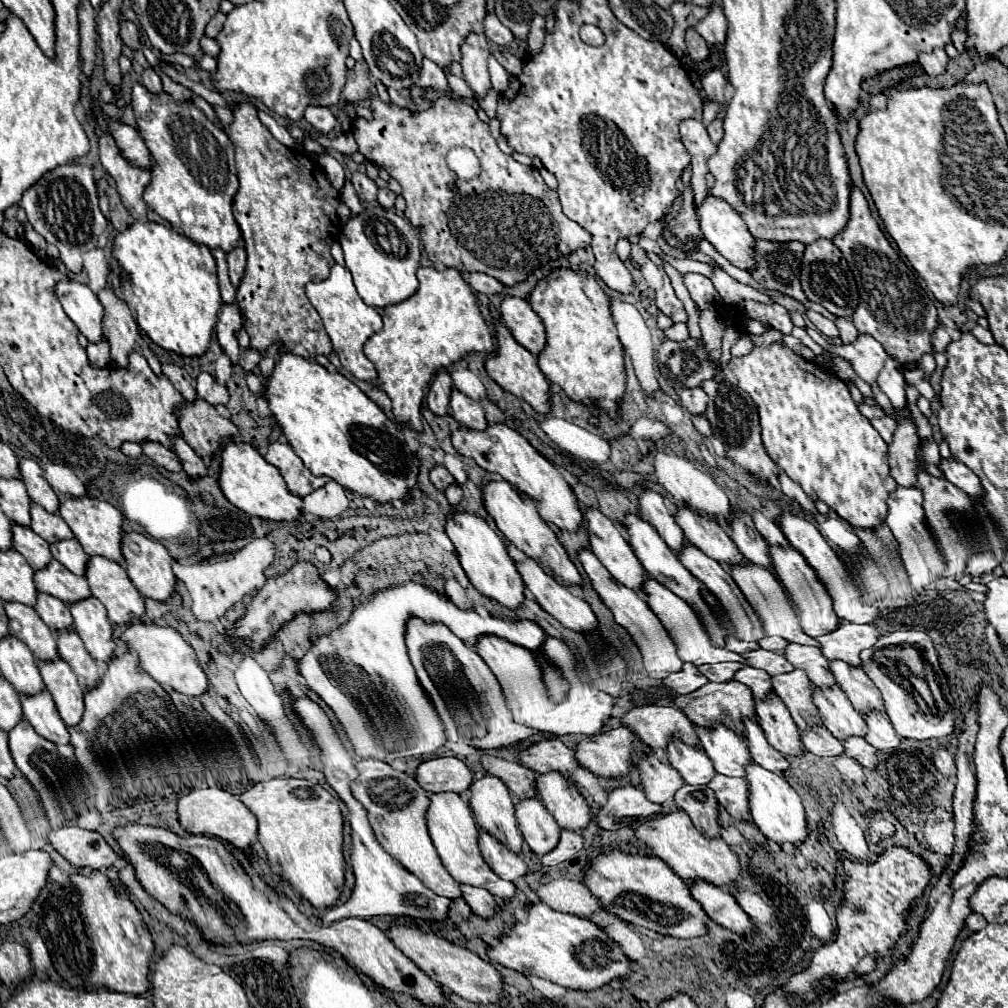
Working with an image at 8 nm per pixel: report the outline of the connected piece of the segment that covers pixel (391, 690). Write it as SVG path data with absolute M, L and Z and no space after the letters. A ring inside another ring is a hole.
M416 582L376 592L368 602L360 604L352 612L346 624L342 624L338 630L332 630L330 634L320 636L298 660L298 670L308 688L314 690L334 710L358 754L370 754L374 742L378 750L376 738L380 734L372 730L370 714L380 712L380 708L378 704L372 704L372 698L388 700L400 718L400 728L406 734L402 746L394 746L392 738L380 740L380 752L384 752L388 760L432 754L446 740L444 724L430 698L424 694L406 652L404 630L410 616L418 616L426 622L442 622L468 644L474 644L482 634L494 634L536 652L546 638L546 632L530 620L506 622L498 616L480 616L476 610L462 610L450 600L442 598L438 592L432 592L430 588Z

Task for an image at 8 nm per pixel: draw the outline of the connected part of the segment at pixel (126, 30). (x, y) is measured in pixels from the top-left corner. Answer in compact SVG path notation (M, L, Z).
M124 20L122 26L120 26L120 36L122 36L122 40L124 40L124 44L128 48L132 48L132 50L140 48L140 30L138 30L138 26L134 22Z

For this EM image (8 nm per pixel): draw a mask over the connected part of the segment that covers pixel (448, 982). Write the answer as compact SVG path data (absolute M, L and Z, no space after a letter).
M390 926L386 930L386 934L406 958L410 958L426 976L430 976L442 988L446 988L470 1002L476 1002L476 1004L490 1004L490 1002L500 1000L502 978L500 978L498 970L490 962L484 962L474 952L470 952L462 946L450 944L448 940L444 940L436 934L422 932L412 926Z

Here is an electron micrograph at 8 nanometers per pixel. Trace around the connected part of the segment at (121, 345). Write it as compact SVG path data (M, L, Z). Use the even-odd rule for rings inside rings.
M102 289L98 292L98 300L104 306L104 320L102 320L102 328L104 328L104 336L108 338L112 350L112 362L118 366L126 366L126 356L130 352L138 352L142 356L146 356L150 368L160 374L160 362L154 356L154 352L148 348L148 344L144 342L140 328L136 324L136 320L132 318L130 308L116 298L116 294L112 289Z

